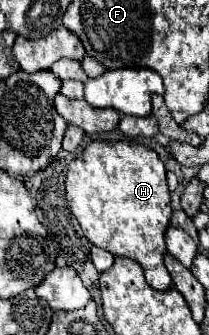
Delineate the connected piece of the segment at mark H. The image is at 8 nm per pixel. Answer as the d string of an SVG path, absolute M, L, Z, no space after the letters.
M94 140L66 174L66 200L84 236L98 248L136 260L154 290L168 290L172 278L164 266L164 232L170 226L170 192L166 168L158 154L134 142Z

